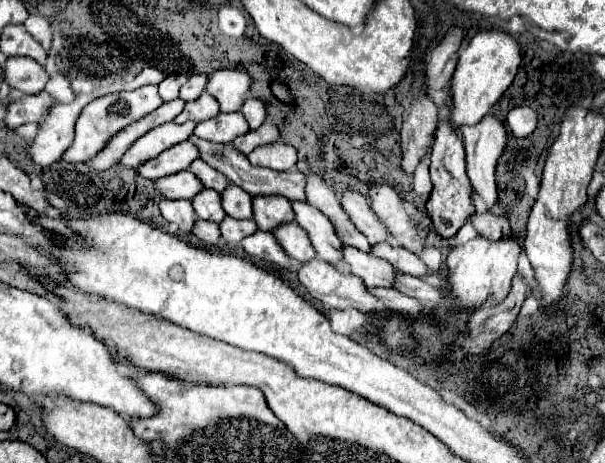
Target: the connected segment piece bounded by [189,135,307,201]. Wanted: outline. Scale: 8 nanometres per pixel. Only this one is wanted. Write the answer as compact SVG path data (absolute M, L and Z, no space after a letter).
M195 135L189 137L197 147L199 147L199 153L201 153L201 159L207 161L211 167L215 167L217 171L221 171L229 183L233 185L239 185L243 191L247 191L249 195L257 197L257 195L281 195L281 197L287 197L289 201L305 201L305 175L299 173L299 171L285 171L285 173L279 173L279 171L273 171L273 169L263 169L263 167L253 167L245 155L241 155L235 147L231 147L231 143L223 145L223 143L209 143L205 139L199 139Z

